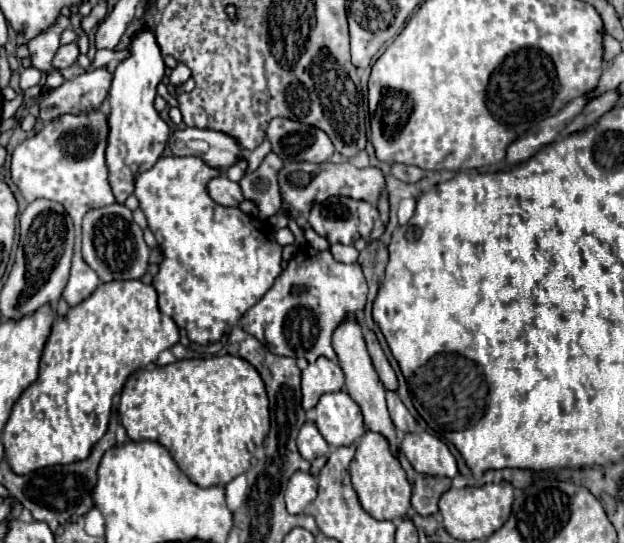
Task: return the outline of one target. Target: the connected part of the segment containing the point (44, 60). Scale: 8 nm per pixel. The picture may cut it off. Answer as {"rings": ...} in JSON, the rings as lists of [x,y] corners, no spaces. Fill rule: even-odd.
{"rings":[[[60,16],[60,22],[56,22],[56,26],[52,26],[52,30],[46,30],[44,34],[40,34],[40,38],[32,38],[28,42],[28,50],[30,50],[30,60],[32,60],[32,68],[50,74],[54,70],[52,60],[56,50],[60,48],[58,40],[60,40],[60,32],[68,26],[68,18]]]}

